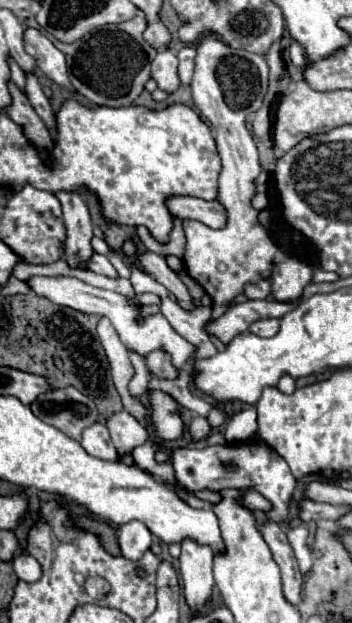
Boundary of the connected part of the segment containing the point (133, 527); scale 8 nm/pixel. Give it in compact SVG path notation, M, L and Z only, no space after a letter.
M131 521L127 525L121 525L117 531L121 555L129 561L139 561L143 553L151 547L151 533L147 533L145 525L139 525L139 521Z

